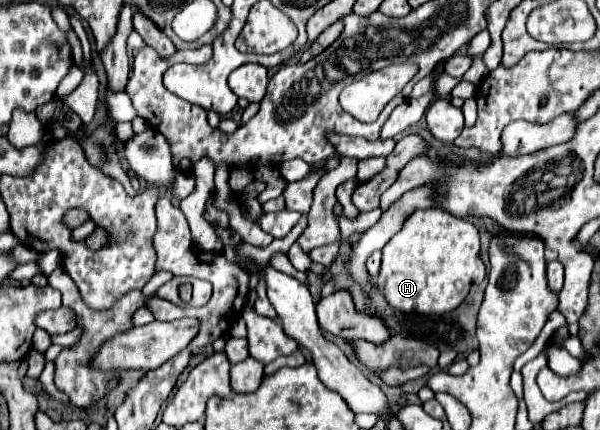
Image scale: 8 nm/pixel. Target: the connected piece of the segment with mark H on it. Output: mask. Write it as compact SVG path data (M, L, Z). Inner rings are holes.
M442 208L416 210L398 234L382 248L378 288L390 306L402 312L444 314L456 310L472 284L486 276L480 260L480 238L472 222L456 218Z

